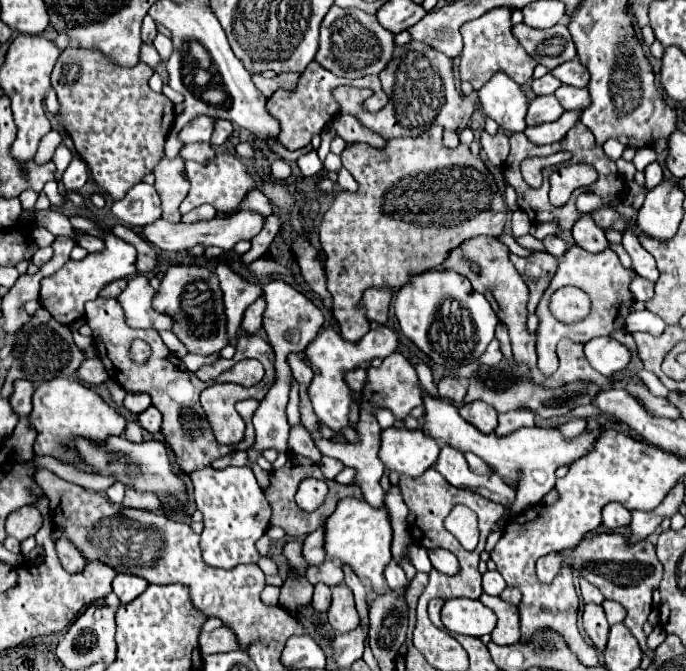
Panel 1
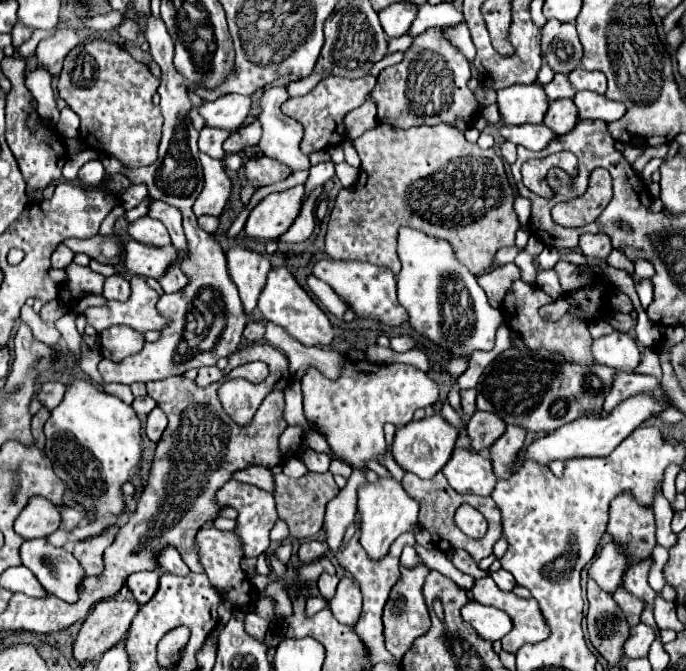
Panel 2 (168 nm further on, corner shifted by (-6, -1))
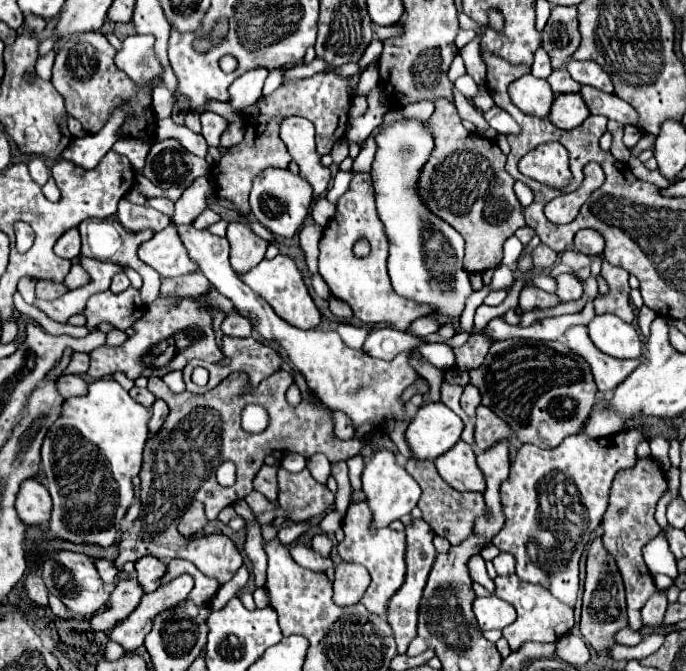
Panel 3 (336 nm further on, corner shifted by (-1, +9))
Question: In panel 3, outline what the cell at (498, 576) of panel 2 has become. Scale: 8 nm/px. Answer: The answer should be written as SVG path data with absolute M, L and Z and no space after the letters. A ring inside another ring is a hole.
M501 552L499 556L493 558L493 566L495 566L497 574L501 574L501 576L513 574L515 572L515 558L509 552Z

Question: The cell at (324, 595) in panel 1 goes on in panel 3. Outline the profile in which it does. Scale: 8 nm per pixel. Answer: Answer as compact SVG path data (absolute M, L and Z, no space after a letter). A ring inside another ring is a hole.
M295 544L291 546L291 556L293 560L309 570L327 570L333 566L333 562L321 554L317 554L313 548L305 546L305 544Z

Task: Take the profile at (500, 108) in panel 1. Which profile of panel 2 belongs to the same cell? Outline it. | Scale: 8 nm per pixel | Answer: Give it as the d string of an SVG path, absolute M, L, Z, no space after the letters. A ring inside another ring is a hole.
M514 84L510 88L498 90L496 96L500 116L506 126L540 124L548 110L548 98L544 94L544 88L538 84Z

